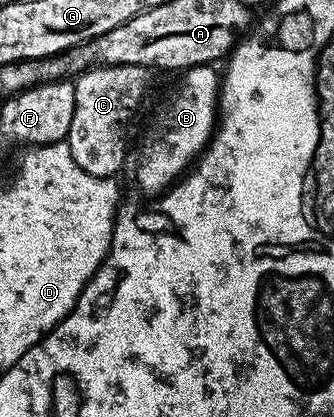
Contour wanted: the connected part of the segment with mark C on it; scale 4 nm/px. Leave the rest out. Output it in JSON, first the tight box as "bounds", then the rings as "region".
{"bounds":[66,64,151,178],"region":[[[99,64],[81,72],[73,81],[76,90],[76,110],[72,110],[72,126],[68,126],[66,144],[72,150],[72,158],[80,170],[99,178],[114,178],[122,167],[127,167],[128,152],[126,147],[130,144],[130,123],[150,88],[151,69],[131,64]]]}

